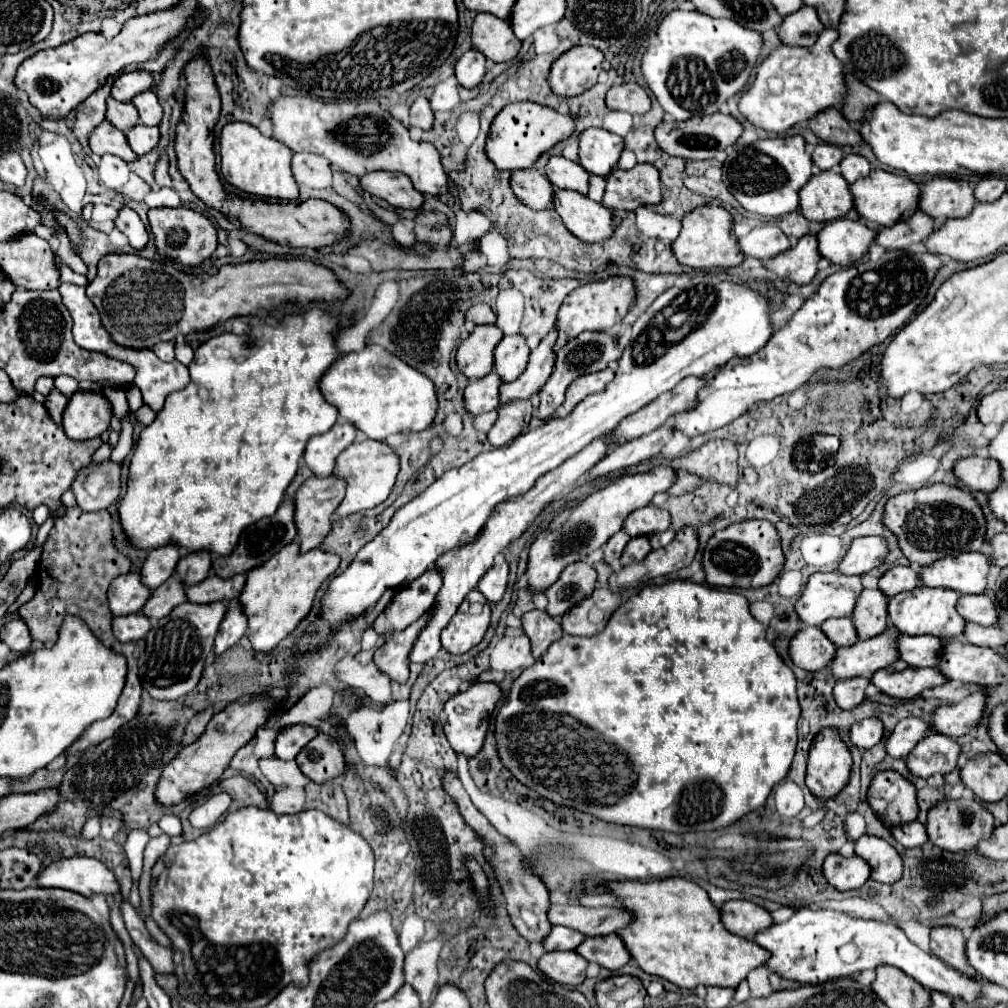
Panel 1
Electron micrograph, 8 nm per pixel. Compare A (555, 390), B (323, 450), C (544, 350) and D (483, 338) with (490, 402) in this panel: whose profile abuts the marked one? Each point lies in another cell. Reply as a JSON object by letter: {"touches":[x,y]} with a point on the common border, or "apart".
{"A":"apart","B":"apart","C":{"touches":[498,393]},"D":{"touches":[480,378]}}

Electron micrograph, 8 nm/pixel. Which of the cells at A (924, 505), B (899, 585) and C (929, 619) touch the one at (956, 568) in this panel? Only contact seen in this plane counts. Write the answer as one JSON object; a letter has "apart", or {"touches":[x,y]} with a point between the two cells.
{"A":{"touches":[947,556]},"B":{"touches":[918,576]},"C":{"touches":[940,587]}}

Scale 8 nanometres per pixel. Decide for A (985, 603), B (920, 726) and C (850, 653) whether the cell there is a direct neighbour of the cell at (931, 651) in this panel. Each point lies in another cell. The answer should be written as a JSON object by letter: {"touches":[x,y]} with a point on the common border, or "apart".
{"A":"apart","B":"apart","C":{"touches":[894,646]}}

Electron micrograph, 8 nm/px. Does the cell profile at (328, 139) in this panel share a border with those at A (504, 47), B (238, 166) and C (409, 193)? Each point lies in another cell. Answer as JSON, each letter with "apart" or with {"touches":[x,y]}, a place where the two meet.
{"A":"apart","B":{"touches":[283,143]},"C":{"touches":[397,172]}}

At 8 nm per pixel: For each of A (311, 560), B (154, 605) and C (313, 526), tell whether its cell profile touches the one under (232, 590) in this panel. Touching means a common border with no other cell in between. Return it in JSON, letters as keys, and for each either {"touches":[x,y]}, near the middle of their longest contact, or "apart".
{"A":{"touches":[243,586]},"B":{"touches":[186,593]},"C":"apart"}

